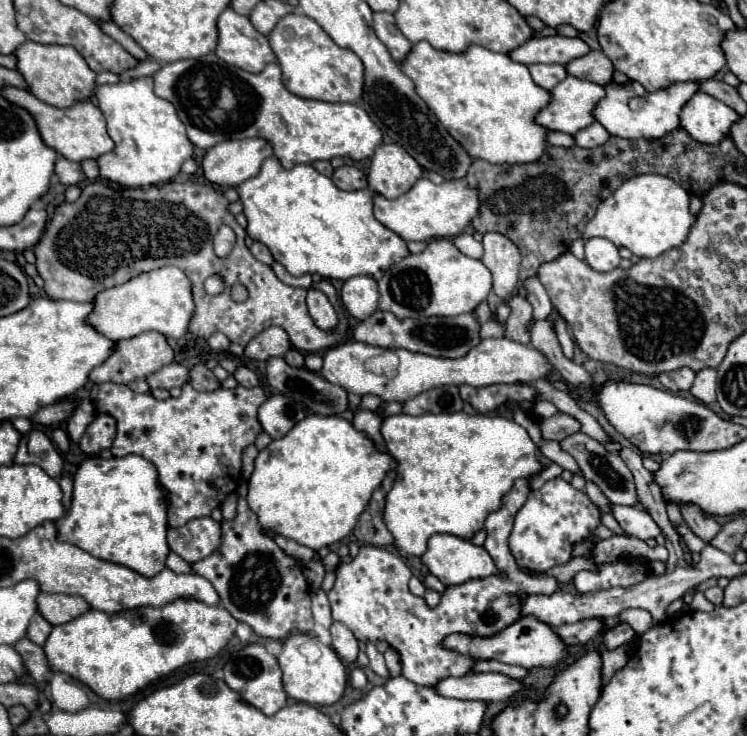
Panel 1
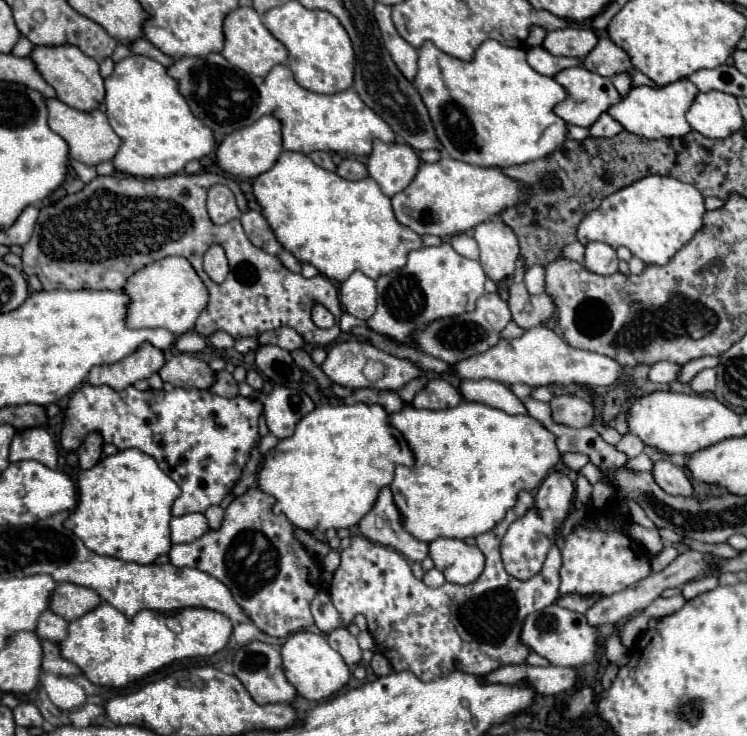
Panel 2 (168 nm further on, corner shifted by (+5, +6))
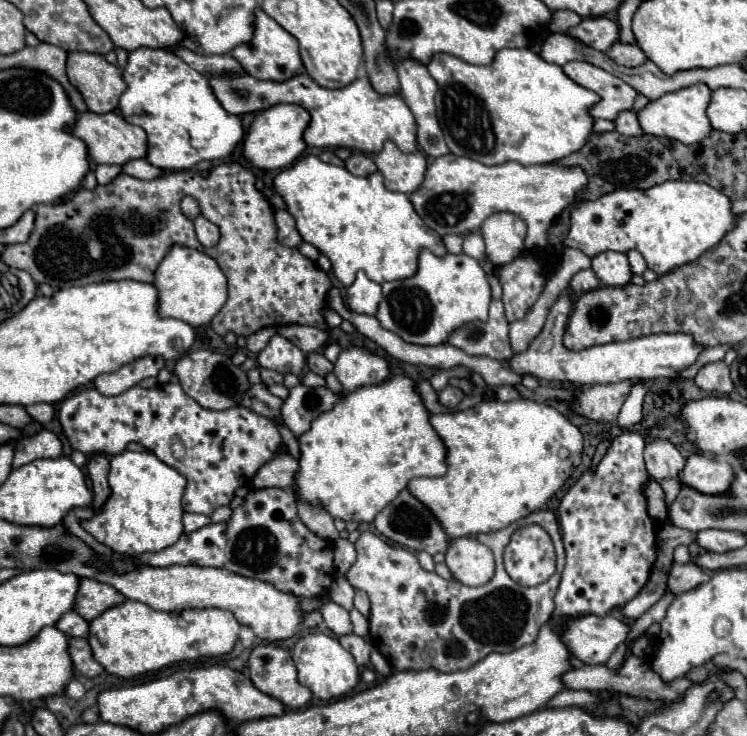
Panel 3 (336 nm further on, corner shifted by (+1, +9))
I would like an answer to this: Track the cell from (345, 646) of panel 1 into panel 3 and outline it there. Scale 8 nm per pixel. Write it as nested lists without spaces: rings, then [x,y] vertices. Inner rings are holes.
[[[348,634],[340,638],[340,644],[354,656],[358,666],[368,666],[370,664],[370,652],[372,652],[372,644],[366,642],[364,638],[356,636],[356,634]]]

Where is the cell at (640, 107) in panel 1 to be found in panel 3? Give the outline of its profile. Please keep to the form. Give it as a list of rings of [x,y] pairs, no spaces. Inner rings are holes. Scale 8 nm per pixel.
[[[696,84],[692,88],[682,88],[678,92],[664,94],[660,100],[652,100],[642,112],[638,112],[640,126],[646,134],[652,134],[652,136],[672,138],[682,144],[696,144],[706,136],[710,136],[712,132],[710,120],[706,116],[710,96],[712,96],[712,90],[706,84]]]

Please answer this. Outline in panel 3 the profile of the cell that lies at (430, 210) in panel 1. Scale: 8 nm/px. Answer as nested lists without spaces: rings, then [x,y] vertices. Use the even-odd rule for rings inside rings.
[[[446,154],[430,162],[422,186],[410,194],[410,200],[422,220],[440,236],[476,232],[490,214],[512,212],[528,224],[526,248],[538,252],[548,244],[548,230],[552,222],[562,214],[566,206],[576,200],[576,194],[586,184],[588,176],[580,166],[486,166],[464,156]]]

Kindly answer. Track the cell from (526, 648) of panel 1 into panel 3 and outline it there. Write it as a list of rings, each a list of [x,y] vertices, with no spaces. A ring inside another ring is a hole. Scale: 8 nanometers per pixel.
[[[608,614],[604,618],[598,616],[580,616],[580,618],[572,618],[566,620],[564,624],[564,642],[568,644],[570,652],[580,658],[584,664],[606,664],[610,654],[628,638],[630,626],[620,620],[616,614]]]

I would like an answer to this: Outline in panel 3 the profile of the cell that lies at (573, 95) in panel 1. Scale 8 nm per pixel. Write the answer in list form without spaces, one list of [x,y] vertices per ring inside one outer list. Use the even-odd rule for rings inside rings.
[[[582,60],[566,62],[562,66],[562,70],[576,84],[600,94],[602,100],[590,110],[594,118],[614,120],[620,112],[632,110],[632,104],[634,104],[638,92],[630,84],[620,80],[618,76],[614,76],[598,66],[592,66],[588,62],[582,62]]]

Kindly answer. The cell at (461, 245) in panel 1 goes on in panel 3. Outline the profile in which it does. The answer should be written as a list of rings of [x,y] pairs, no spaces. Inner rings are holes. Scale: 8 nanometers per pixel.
[[[470,232],[464,236],[464,254],[476,258],[476,260],[482,260],[486,258],[486,252],[484,252],[484,240],[480,236],[480,232]]]

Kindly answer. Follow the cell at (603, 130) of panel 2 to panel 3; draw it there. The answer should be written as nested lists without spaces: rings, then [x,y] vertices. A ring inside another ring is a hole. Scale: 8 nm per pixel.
[[[628,110],[628,112],[622,112],[618,118],[616,118],[616,132],[624,134],[624,136],[642,136],[642,128],[638,124],[638,116],[634,110]]]

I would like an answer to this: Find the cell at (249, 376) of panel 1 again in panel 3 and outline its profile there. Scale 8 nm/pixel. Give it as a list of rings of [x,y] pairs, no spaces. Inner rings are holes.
[[[260,368],[260,376],[264,380],[264,384],[282,384],[284,382],[284,376],[276,370],[268,370],[268,368]]]

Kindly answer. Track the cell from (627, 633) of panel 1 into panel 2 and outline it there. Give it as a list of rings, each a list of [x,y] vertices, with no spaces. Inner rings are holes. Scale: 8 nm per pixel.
[[[612,633],[606,643],[604,643],[604,651],[606,651],[606,657],[610,663],[616,663],[616,665],[624,665],[628,661],[628,653],[626,649],[622,647],[620,643],[620,637],[616,633]]]

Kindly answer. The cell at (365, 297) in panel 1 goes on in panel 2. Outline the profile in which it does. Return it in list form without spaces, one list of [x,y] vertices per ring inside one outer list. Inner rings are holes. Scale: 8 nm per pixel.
[[[354,271],[340,285],[340,303],[356,319],[368,321],[376,311],[376,281],[360,271]]]

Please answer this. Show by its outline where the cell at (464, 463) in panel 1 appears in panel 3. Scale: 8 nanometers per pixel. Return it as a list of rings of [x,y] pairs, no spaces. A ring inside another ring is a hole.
[[[486,400],[466,412],[434,414],[430,422],[448,448],[448,474],[442,478],[414,478],[408,488],[420,502],[432,508],[434,516],[444,524],[444,530],[452,538],[496,532],[528,516],[530,512],[544,510],[548,500],[564,486],[574,468],[582,462],[584,436],[578,426],[574,426],[554,406],[534,400]]]

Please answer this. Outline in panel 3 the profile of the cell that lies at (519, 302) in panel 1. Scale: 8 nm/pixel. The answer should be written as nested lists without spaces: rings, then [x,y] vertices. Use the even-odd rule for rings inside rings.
[[[588,268],[588,270],[584,270],[584,272],[578,272],[572,280],[570,280],[570,284],[568,284],[568,288],[576,294],[576,296],[580,296],[580,294],[584,294],[584,292],[590,292],[590,290],[596,290],[600,286],[600,280],[596,278],[596,274]]]

